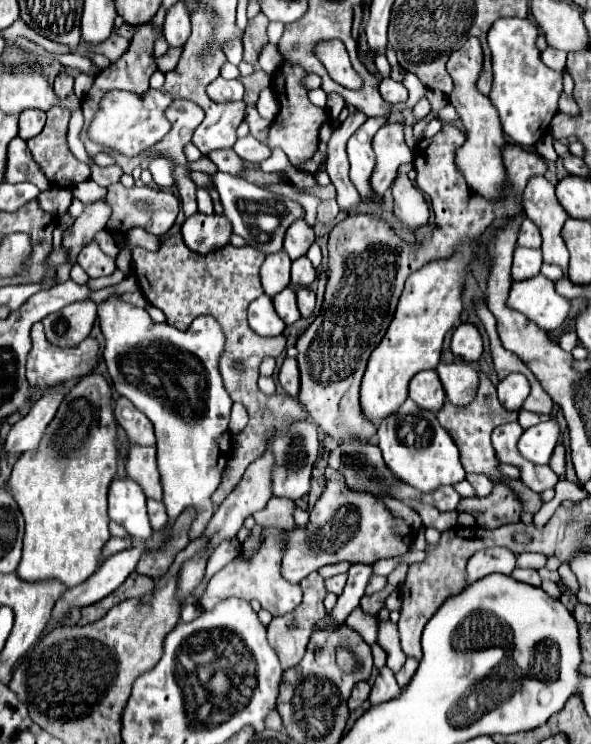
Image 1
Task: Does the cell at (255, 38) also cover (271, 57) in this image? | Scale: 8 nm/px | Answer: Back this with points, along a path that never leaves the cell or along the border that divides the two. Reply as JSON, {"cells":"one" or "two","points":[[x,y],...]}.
{"cells":"two","points":[[256,66],[259,52],[262,50],[262,47],[269,42]]}

